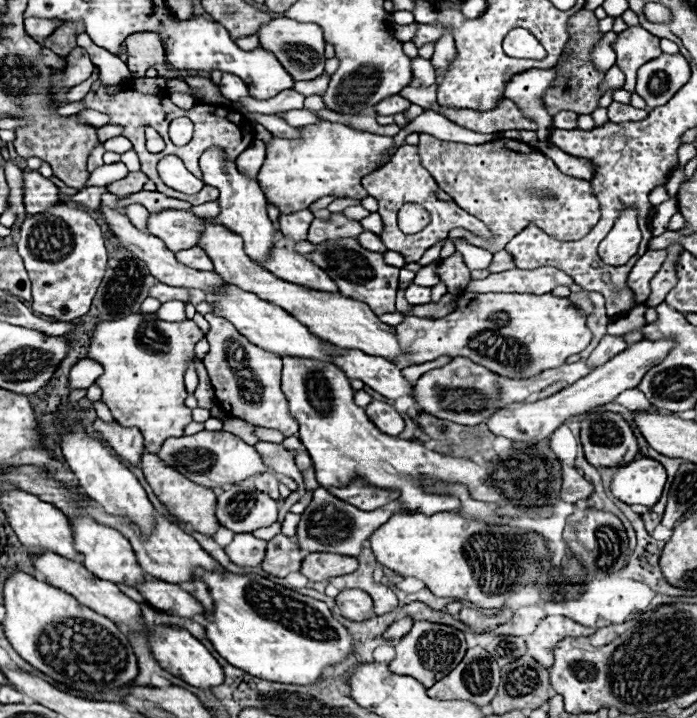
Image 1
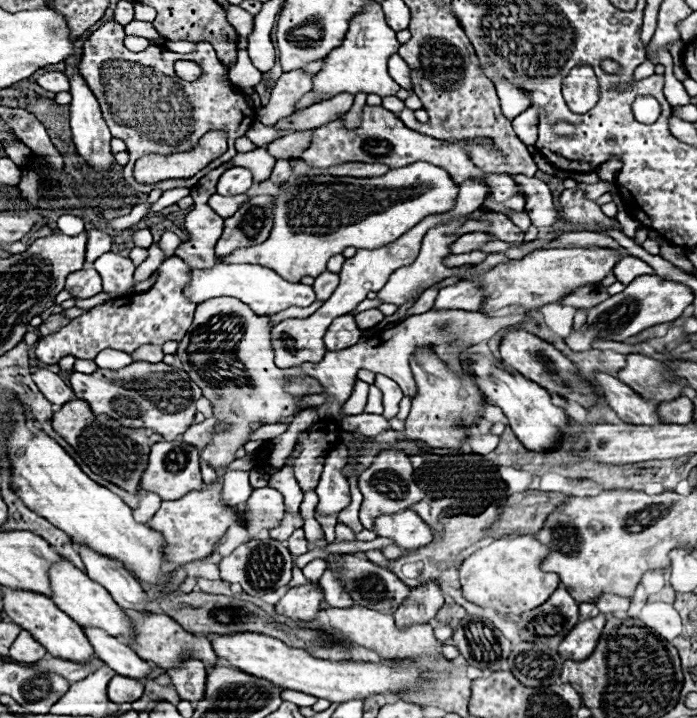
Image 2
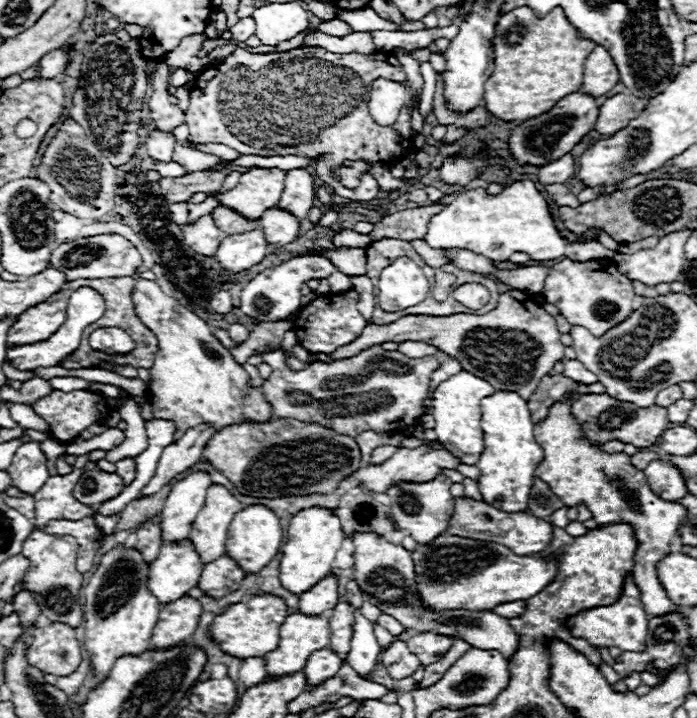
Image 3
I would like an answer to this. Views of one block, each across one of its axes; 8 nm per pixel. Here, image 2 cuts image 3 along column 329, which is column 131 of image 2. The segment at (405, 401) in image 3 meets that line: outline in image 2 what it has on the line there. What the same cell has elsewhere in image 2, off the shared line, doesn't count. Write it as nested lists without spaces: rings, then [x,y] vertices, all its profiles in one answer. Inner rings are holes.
[[[132,362],[120,370],[96,370],[92,374],[70,374],[70,386],[76,398],[86,400],[94,414],[108,414],[128,428],[152,428],[166,440],[176,440],[194,422],[196,400],[202,390],[186,376],[186,372],[160,364]],[[126,398],[126,400],[118,400]]]

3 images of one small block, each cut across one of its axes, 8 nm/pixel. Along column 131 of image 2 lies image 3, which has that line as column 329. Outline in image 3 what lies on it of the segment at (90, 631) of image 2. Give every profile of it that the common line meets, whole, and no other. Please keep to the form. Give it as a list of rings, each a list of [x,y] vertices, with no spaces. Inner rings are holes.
[[[330,648],[316,650],[316,654],[312,654],[312,658],[308,658],[308,662],[304,666],[308,686],[316,686],[316,684],[332,678],[340,670],[340,664],[342,664],[340,654],[332,652]]]

